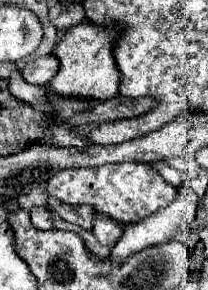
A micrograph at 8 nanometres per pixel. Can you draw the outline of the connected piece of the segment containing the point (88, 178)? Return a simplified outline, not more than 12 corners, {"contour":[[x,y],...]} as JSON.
{"contour":[[147,162],[63,168],[47,194],[117,224],[167,208],[177,188]]}

